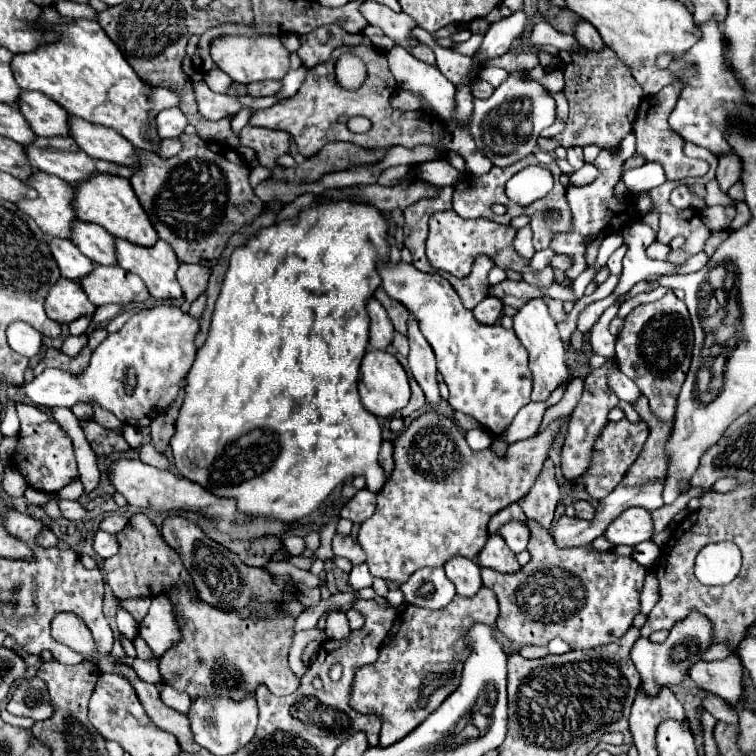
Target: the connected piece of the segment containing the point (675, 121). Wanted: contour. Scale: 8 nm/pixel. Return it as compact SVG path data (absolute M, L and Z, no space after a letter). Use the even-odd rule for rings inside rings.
M715 18L701 24L701 40L691 46L681 58L675 58L669 64L669 72L683 84L677 106L669 116L669 124L673 126L673 130L685 140L709 148L717 156L729 152L731 148L723 140L723 132L731 120L743 122L743 118L749 114L749 106L743 104L743 90L735 76L729 72L723 58L723 34ZM691 68L695 68L695 74L685 76L685 70Z

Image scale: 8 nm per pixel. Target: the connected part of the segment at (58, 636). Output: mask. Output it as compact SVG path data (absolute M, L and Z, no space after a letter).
M65 612L53 618L51 636L57 642L73 648L75 652L81 652L81 654L93 652L93 640L91 640L93 636L89 636L89 630L85 628L85 624L71 612Z

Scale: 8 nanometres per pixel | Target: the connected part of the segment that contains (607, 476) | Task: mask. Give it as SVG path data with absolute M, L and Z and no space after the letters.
M627 418L621 422L609 422L609 428L605 428L605 432L599 436L599 440L595 444L593 464L591 464L589 472L585 472L585 478L583 478L585 490L589 492L589 496L603 500L607 494L611 494L615 490L617 484L621 484L623 476L637 460L637 456L647 440L647 434L649 434L649 428L643 422L631 424Z

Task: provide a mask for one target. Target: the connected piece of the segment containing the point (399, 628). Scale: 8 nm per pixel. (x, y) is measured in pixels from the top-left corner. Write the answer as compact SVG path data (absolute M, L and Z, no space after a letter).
M481 588L481 592L473 598L461 598L455 596L445 608L441 610L427 610L427 608L413 608L407 606L395 620L395 624L389 630L389 636L385 636L383 646L379 650L379 658L375 664L359 668L357 680L353 684L353 696L351 704L357 712L377 714L381 718L381 746L391 746L405 738L411 730L415 730L431 712L435 712L443 700L453 694L461 682L463 664L469 656L469 644L467 644L467 632L473 624L489 624L493 626L499 616L499 604L489 588Z

